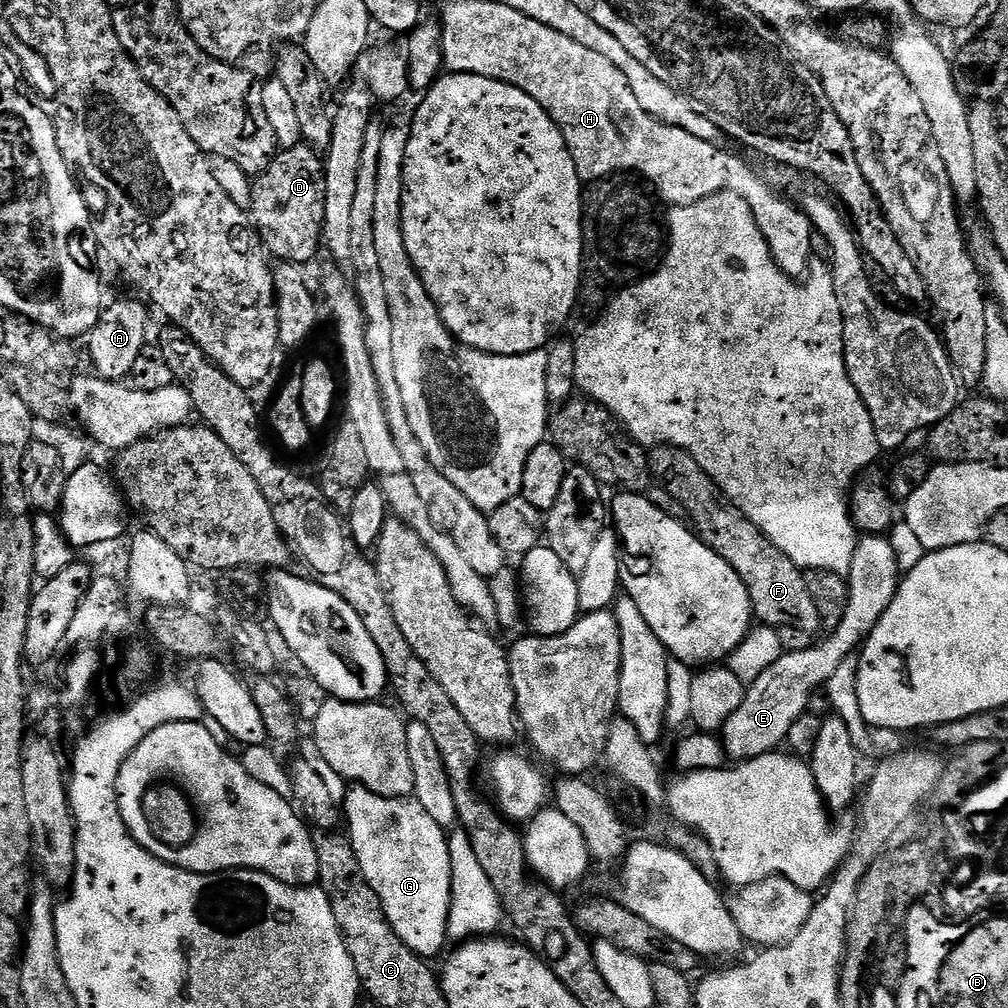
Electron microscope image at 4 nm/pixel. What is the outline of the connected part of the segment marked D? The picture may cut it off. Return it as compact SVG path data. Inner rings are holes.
M303 142L277 151L267 170L253 179L250 215L265 249L277 261L304 266L307 260L314 259L324 239L324 161L321 153Z

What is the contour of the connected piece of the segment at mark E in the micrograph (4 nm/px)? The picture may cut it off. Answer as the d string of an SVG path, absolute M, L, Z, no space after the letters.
M864 534L859 539L860 545L852 552L852 572L847 577L848 607L841 624L824 636L824 644L817 643L801 653L783 653L764 674L747 685L742 706L726 718L722 729L724 754L729 761L753 760L767 752L777 751L787 741L794 722L809 711L808 703L816 688L825 687L842 660L861 647L882 614L886 614L902 579L894 546L884 534Z

